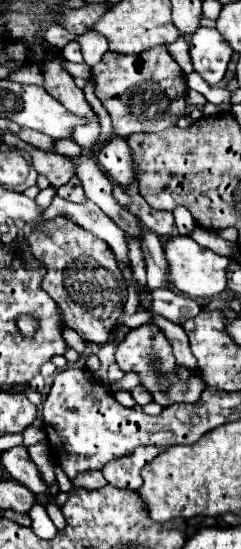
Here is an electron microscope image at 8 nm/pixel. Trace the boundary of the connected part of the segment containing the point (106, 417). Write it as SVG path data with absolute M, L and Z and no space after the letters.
M80 367L64 369L54 377L42 413L50 449L56 453L58 463L70 479L88 469L102 469L106 461L118 459L138 445L156 445L162 449L176 445L176 435L172 431L158 427L154 419L142 411L122 407L110 391L104 391L96 379Z

